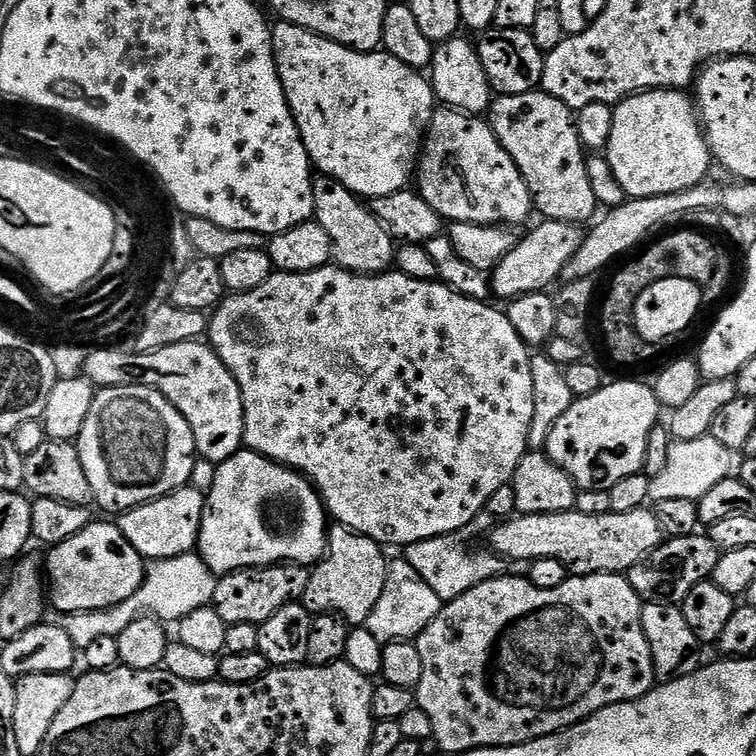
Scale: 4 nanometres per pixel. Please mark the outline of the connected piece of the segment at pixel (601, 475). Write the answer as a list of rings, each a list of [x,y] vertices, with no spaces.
[[[616,380],[605,383],[594,394],[573,399],[570,410],[550,430],[546,451],[562,466],[577,489],[609,492],[622,478],[644,471],[647,440],[658,425],[662,405],[651,383]]]

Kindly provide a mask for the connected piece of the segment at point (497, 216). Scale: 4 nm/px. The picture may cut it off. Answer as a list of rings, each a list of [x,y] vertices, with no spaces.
[[[447,106],[437,107],[436,113],[432,115],[432,121],[428,127],[428,135],[424,137],[424,146],[420,153],[418,161],[418,171],[414,176],[415,183],[418,185],[418,191],[422,198],[426,198],[428,202],[436,210],[440,216],[448,222],[457,224],[458,222],[474,222],[475,224],[495,224],[497,226],[517,226],[516,224],[524,224],[528,220],[528,215],[533,215],[534,205],[532,203],[532,195],[526,186],[526,182],[522,178],[522,174],[518,170],[518,166],[514,162],[514,158],[510,158],[510,154],[506,154],[506,150],[498,142],[498,138],[494,134],[491,123],[487,119],[481,118],[476,114],[459,111],[455,108]]]

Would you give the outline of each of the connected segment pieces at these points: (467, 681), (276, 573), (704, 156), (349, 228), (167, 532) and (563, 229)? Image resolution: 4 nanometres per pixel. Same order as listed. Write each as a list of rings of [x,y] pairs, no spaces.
[[[599,572],[589,576],[569,575],[568,580],[562,582],[562,586],[554,586],[550,590],[542,590],[522,576],[496,576],[445,603],[434,622],[430,622],[426,630],[422,630],[414,643],[422,656],[422,678],[414,689],[414,704],[415,707],[426,710],[426,714],[434,722],[432,740],[444,752],[470,754],[479,748],[509,748],[515,744],[546,738],[555,732],[573,728],[578,722],[590,718],[606,706],[642,698],[657,683],[650,642],[642,624],[640,595],[634,590],[634,586],[630,586],[627,575],[614,572]]]
[[[271,564],[265,568],[239,568],[236,572],[225,572],[216,581],[214,598],[211,607],[215,608],[218,614],[228,625],[230,624],[264,624],[266,618],[274,618],[282,606],[299,601],[306,590],[306,582],[310,582],[310,571],[302,564]]]
[[[653,88],[651,92],[637,92],[615,105],[612,113],[614,126],[606,155],[625,197],[641,200],[665,196],[709,179],[708,167],[713,167],[714,157],[708,149],[697,105],[687,91]]]
[[[317,175],[312,182],[314,190],[314,220],[332,239],[332,260],[339,267],[357,274],[386,272],[396,259],[397,241],[371,207],[355,192],[332,176]]]
[[[185,486],[168,496],[151,500],[149,504],[139,504],[137,508],[119,513],[118,526],[126,542],[130,542],[130,546],[134,546],[134,550],[138,550],[145,561],[165,560],[191,552],[199,545],[205,511],[205,493]]]
[[[541,219],[540,225],[529,234],[517,241],[514,250],[498,262],[498,266],[490,274],[491,291],[500,295],[504,302],[511,302],[526,294],[548,292],[551,284],[563,277],[566,266],[574,254],[582,246],[586,232],[581,225],[557,220]]]

